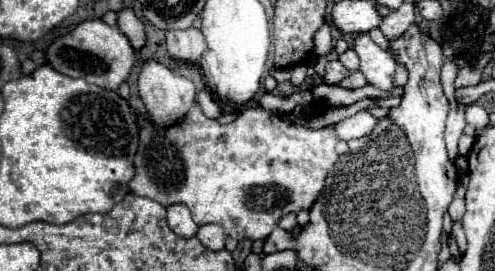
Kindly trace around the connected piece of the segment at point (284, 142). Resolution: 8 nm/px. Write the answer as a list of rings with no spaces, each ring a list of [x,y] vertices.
[[[194,103],[184,121],[156,131],[154,123],[146,123],[140,131],[140,149],[134,157],[136,175],[128,183],[130,191],[162,203],[164,207],[184,203],[190,207],[196,225],[218,223],[228,237],[234,239],[264,239],[272,233],[278,221],[288,213],[310,209],[318,195],[324,191],[328,171],[338,161],[336,143],[338,135],[334,125],[310,129],[300,123],[286,123],[278,115],[262,109],[248,107],[232,123],[220,125],[208,119],[200,105]]]

